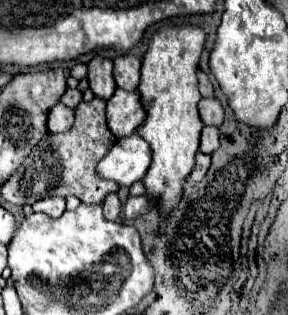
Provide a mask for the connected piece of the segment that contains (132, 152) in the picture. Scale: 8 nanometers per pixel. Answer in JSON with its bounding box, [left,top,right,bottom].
[97,133,151,187]

